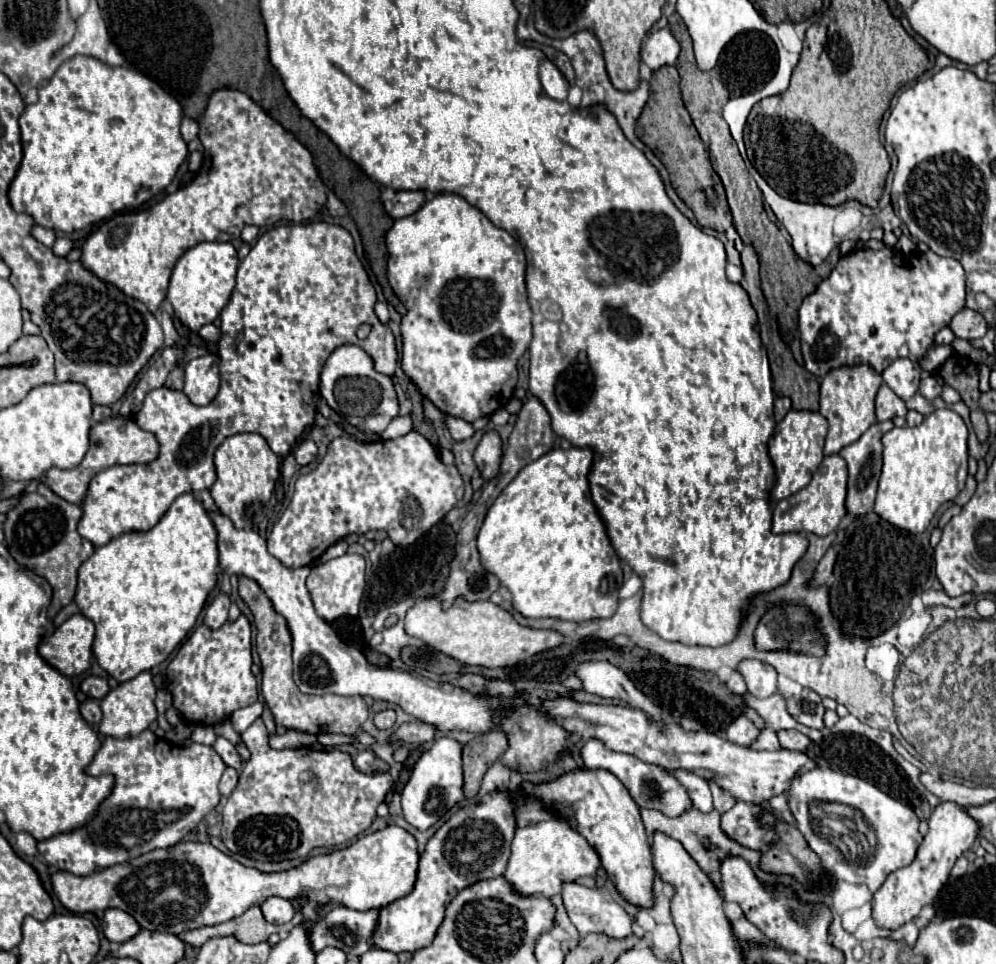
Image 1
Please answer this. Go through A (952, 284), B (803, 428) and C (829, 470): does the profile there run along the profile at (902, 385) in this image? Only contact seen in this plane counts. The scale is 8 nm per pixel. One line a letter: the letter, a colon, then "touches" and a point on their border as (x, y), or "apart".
A: touches (904, 357)
B: apart
C: apart

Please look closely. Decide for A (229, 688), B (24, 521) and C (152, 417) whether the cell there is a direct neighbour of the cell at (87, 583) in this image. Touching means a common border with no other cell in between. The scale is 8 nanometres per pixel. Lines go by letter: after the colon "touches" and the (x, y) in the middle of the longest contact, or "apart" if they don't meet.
A: touches (184, 638)
B: touches (77, 573)
C: touches (152, 526)

